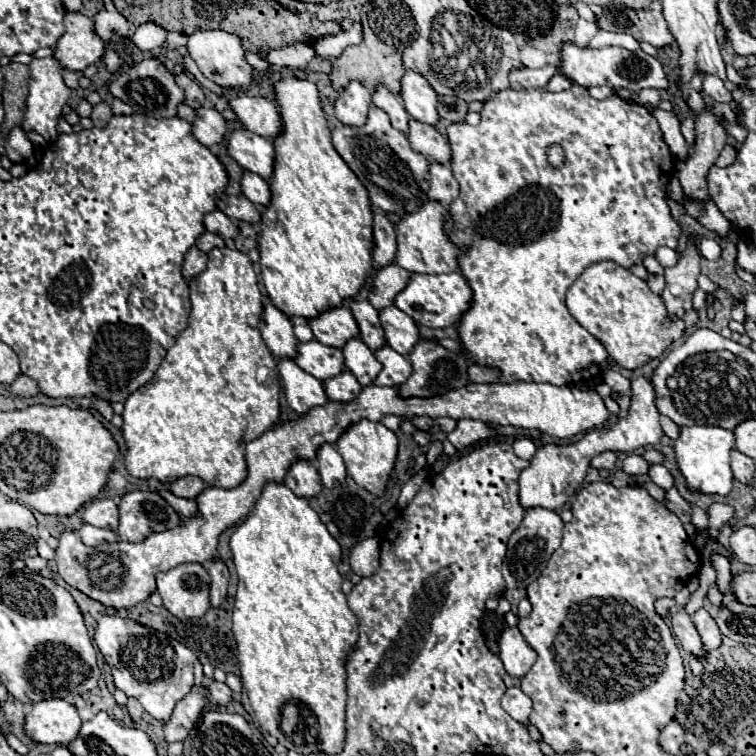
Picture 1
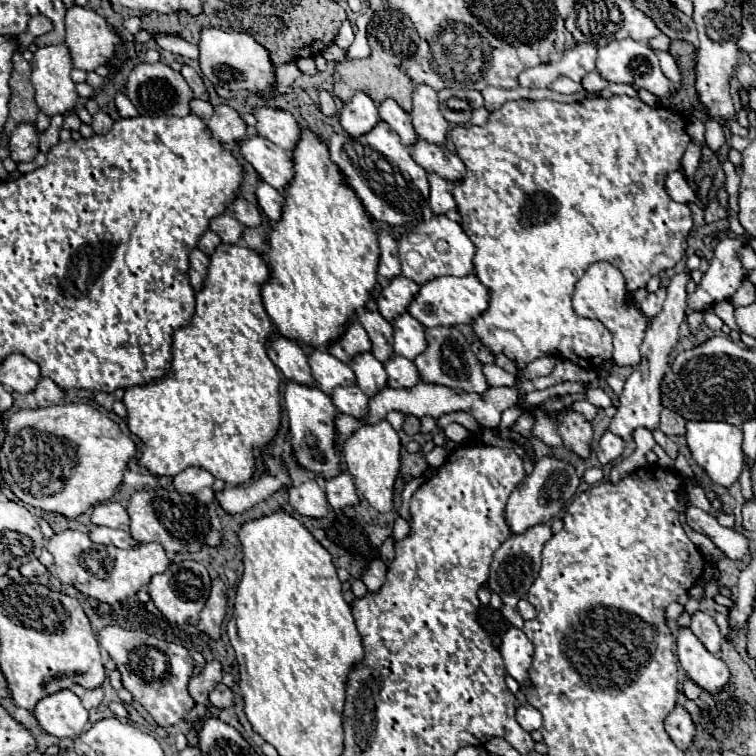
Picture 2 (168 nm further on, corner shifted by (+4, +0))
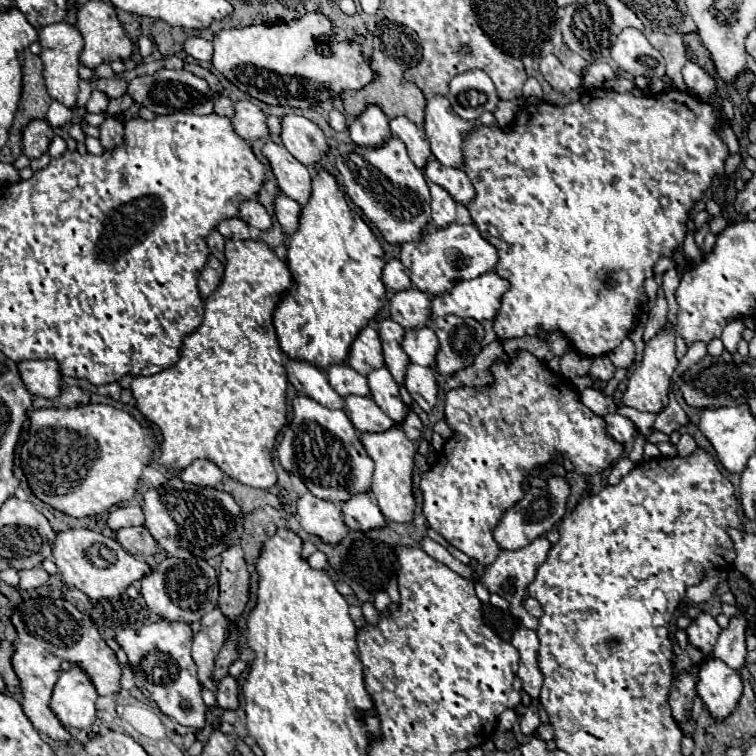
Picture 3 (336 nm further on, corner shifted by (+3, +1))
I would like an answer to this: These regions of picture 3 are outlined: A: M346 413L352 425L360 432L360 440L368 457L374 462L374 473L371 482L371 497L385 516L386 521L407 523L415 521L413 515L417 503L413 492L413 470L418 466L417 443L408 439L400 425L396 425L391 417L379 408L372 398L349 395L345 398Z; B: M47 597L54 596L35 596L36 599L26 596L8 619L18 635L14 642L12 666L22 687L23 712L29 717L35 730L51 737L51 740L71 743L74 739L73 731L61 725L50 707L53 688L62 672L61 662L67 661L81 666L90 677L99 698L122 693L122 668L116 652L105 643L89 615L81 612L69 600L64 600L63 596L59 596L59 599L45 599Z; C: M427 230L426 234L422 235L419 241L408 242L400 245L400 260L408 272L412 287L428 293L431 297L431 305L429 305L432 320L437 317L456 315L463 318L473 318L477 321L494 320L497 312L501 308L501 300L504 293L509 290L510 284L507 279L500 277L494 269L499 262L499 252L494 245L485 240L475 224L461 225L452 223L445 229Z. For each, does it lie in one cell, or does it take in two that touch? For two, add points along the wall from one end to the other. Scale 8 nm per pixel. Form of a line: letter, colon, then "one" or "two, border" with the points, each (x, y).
A: two, border (396, 425), (383, 429), (380, 432), (360, 433)
B: one
C: two, border (493, 270), (488, 270), (474, 278), (459, 280), (448, 292), (431, 297)

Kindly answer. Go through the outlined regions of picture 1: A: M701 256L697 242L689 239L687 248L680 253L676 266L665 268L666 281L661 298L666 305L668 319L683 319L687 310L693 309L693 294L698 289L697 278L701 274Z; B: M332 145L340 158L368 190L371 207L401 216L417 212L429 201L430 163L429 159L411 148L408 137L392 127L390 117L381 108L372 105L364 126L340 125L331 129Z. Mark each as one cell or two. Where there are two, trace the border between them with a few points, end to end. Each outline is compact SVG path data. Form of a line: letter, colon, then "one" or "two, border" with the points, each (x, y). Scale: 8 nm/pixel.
A: one
B: one

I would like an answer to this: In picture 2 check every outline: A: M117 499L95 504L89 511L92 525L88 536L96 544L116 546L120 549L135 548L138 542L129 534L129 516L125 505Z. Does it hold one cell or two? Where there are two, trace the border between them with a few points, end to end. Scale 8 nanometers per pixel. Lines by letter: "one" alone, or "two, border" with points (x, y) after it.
A: two, border (92, 526), (94, 524), (106, 525), (128, 531)

